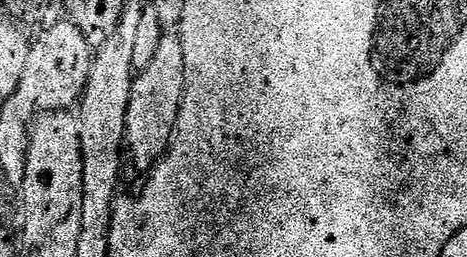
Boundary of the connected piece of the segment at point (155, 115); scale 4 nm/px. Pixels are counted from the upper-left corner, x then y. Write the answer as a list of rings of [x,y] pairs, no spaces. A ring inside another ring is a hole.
[[[164,33],[149,65],[132,78],[129,108],[126,109],[126,146],[130,158],[132,155],[134,163],[144,171],[153,167],[162,158],[174,139],[180,103],[183,100],[184,83],[184,46],[181,45],[181,37],[178,33]]]

